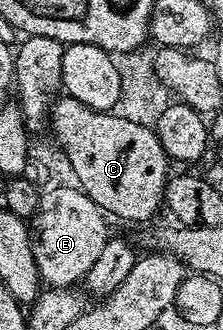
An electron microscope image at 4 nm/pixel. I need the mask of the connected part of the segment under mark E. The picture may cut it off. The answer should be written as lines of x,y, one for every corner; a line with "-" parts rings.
56,188
40,195
32,248
39,277
48,287
72,287
86,277
101,256
105,242
111,239
106,220
106,213
81,190

